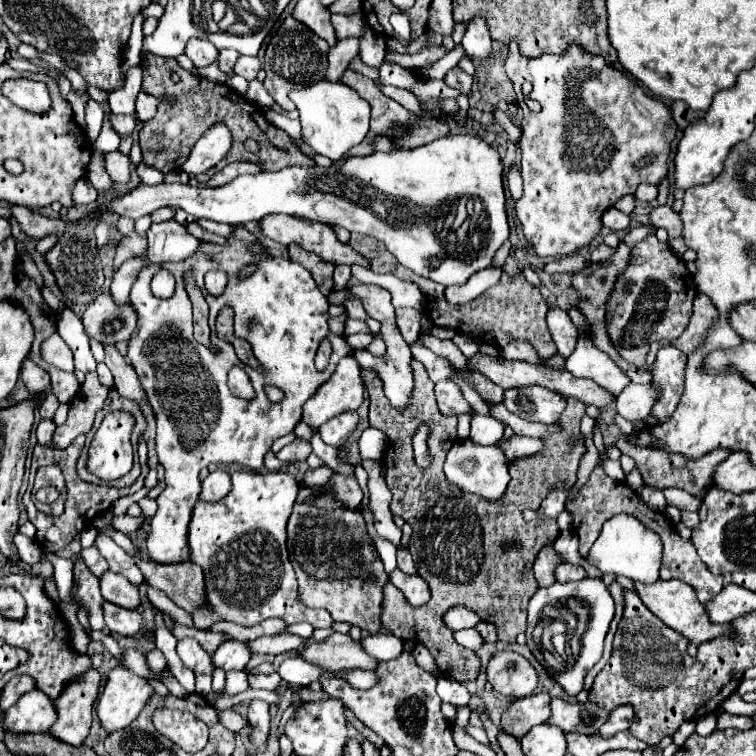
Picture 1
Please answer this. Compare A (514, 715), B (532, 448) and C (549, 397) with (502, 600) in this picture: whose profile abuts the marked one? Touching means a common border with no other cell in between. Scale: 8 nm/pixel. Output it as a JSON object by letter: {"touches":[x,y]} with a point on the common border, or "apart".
{"A":"apart","B":{"touches":[530,455]},"C":{"touches":[562,410]}}

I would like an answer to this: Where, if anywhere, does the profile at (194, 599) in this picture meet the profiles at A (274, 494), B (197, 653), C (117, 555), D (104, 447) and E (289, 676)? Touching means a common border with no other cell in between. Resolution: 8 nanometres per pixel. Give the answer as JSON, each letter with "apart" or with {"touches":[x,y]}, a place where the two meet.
{"A":{"touches":[204,585]},"B":"apart","C":{"touches":[140,569]},"D":"apart","E":"apart"}

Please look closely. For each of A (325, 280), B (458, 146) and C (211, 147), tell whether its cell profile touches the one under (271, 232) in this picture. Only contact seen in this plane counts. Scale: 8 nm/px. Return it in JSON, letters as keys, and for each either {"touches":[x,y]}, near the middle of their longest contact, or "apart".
{"A":{"touches":[311,251]},"B":{"touches":[282,213]},"C":"apart"}

